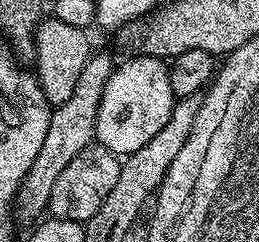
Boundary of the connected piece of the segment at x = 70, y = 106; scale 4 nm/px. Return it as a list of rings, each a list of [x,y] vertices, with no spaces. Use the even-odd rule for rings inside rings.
[[[94,51],[87,66],[83,66],[83,74],[79,74],[79,82],[75,82],[71,98],[67,98],[67,102],[56,105],[50,111],[47,138],[43,138],[43,146],[40,147],[35,162],[31,162],[31,170],[27,170],[25,180],[21,183],[19,208],[21,204],[23,219],[29,220],[32,216],[46,211],[51,186],[55,186],[55,178],[59,178],[59,174],[67,170],[67,162],[71,162],[71,158],[75,158],[84,148],[94,143],[99,102],[103,98],[107,78],[111,78],[114,67],[115,60],[112,60],[107,53]]]

